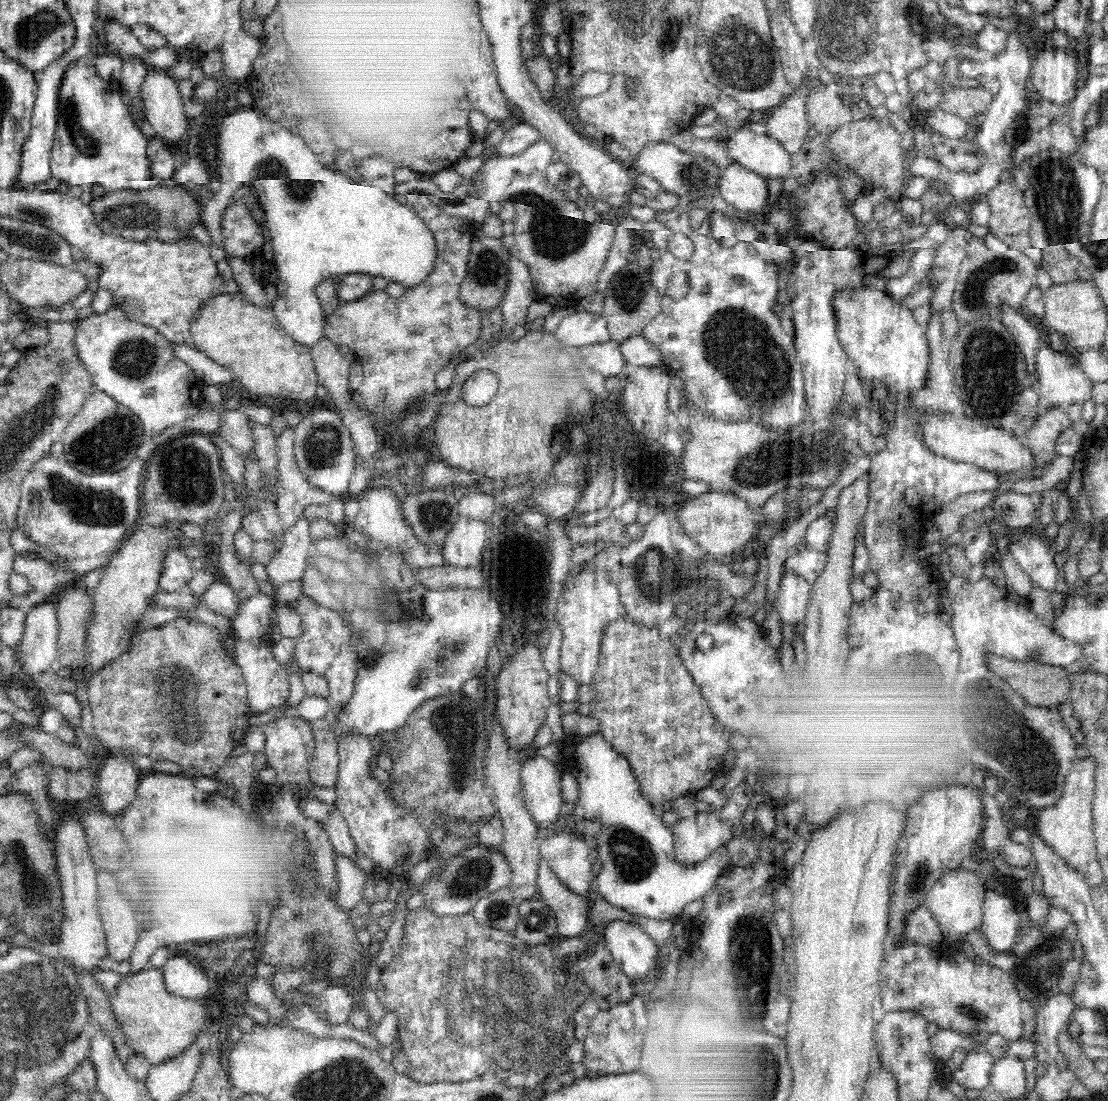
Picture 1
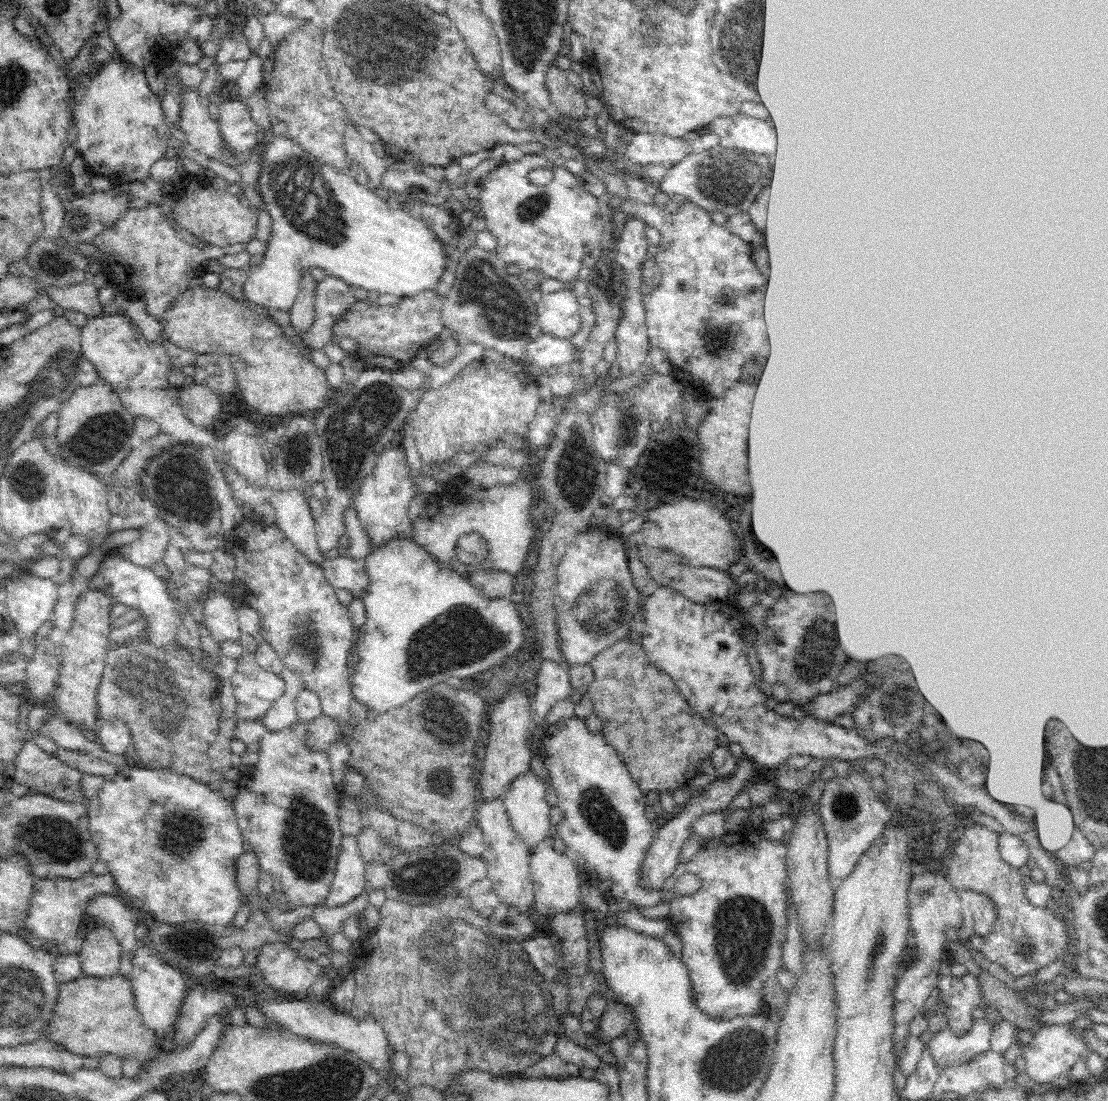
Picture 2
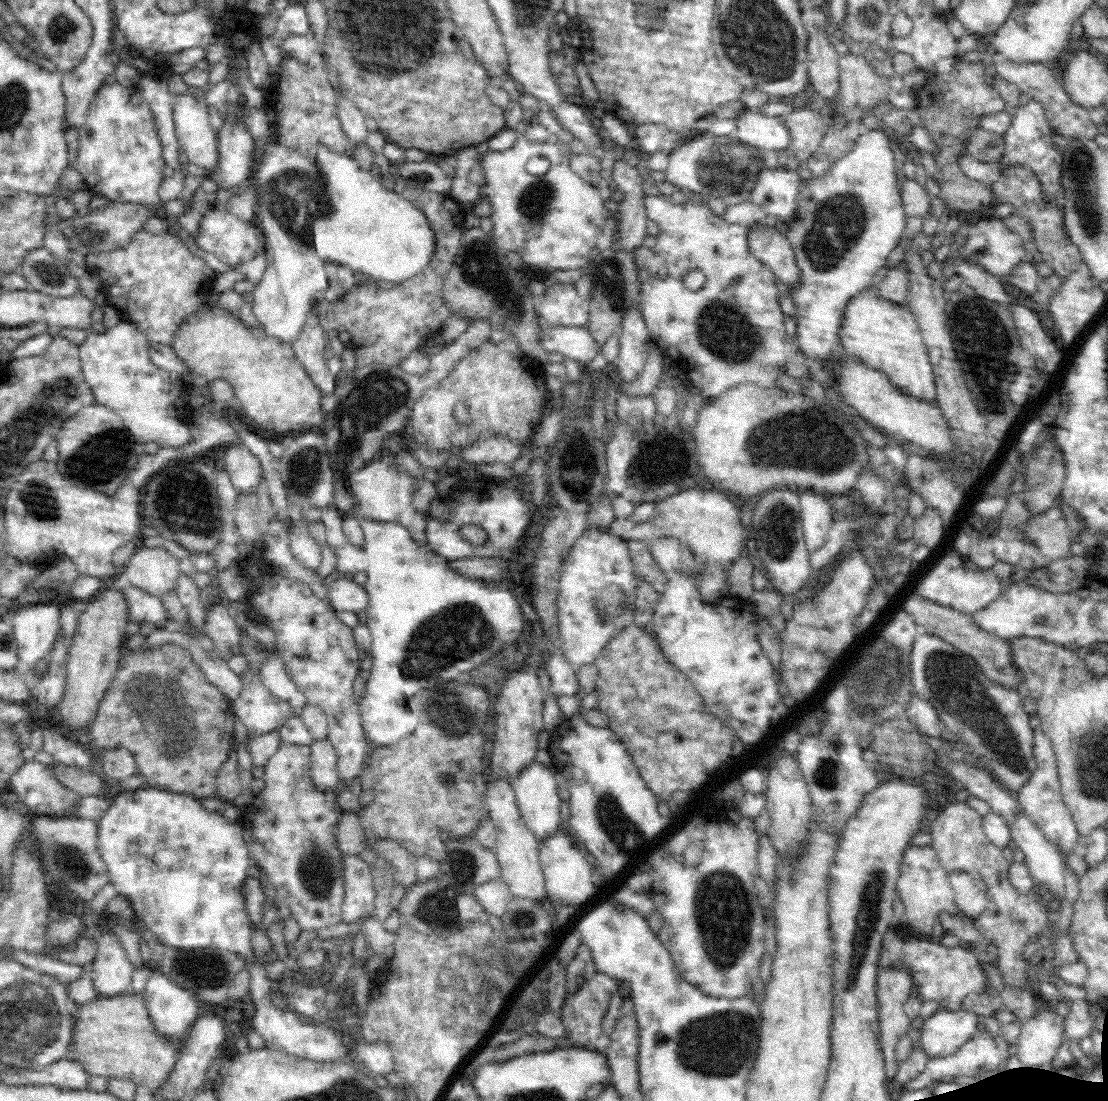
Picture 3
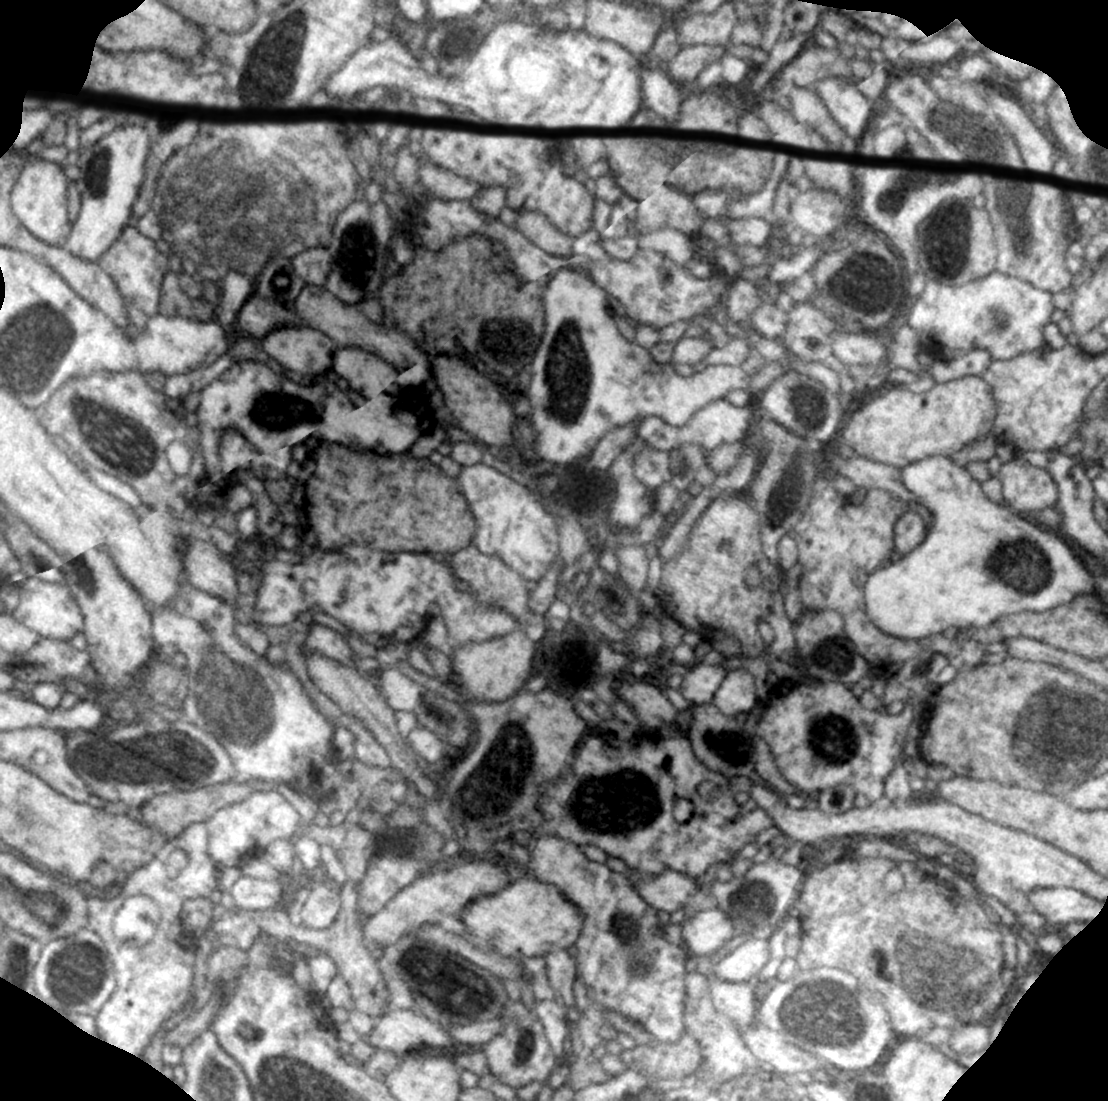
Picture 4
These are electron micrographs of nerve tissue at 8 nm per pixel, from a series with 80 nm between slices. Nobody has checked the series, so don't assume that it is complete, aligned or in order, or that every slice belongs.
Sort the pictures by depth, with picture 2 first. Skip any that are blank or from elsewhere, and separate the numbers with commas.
2, 3, 4, 1

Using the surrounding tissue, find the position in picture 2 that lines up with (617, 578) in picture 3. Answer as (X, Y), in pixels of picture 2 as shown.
(609, 585)

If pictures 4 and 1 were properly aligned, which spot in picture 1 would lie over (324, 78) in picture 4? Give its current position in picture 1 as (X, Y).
(318, 1037)

